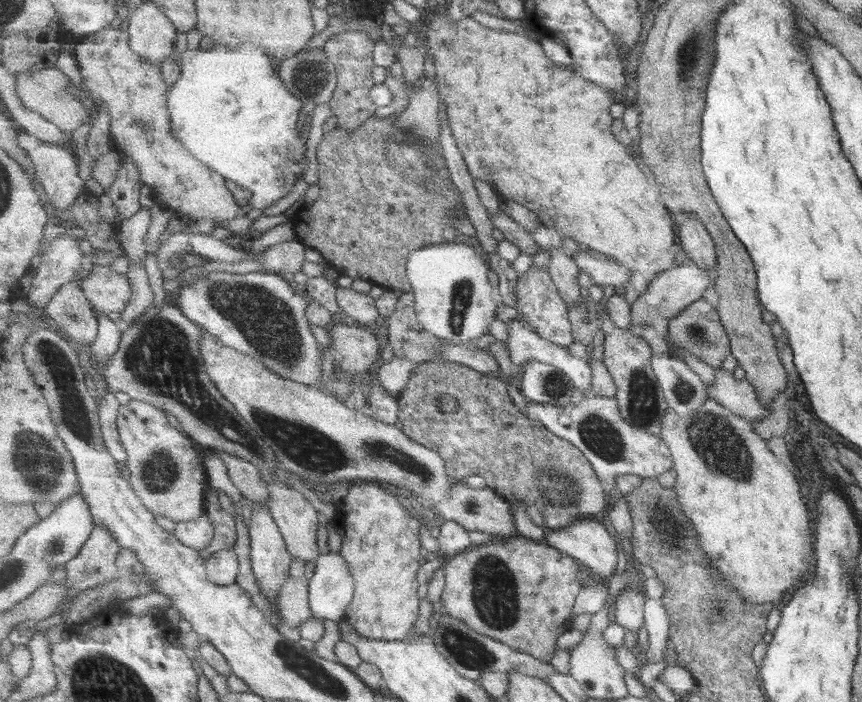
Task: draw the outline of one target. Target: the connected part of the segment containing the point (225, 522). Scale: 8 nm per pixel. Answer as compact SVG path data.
M207 488L205 508L210 519L214 522L215 537L206 549L200 552L204 562L208 562L214 553L224 550L234 550L238 542L238 528L236 528L236 517L233 513L222 508L220 494L216 488Z

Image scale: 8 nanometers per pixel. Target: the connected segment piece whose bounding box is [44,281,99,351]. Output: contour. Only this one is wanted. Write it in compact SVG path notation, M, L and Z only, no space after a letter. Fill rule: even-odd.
M76 281L64 284L48 303L44 313L64 328L73 343L82 344L90 351L99 337L99 315L83 286Z

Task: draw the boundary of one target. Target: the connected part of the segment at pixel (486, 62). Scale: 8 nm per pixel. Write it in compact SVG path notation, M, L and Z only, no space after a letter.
M441 11L440 14L436 14L428 25L424 47L434 55L434 61L436 61L438 68L439 92L447 103L454 135L460 149L464 152L464 158L474 178L489 182L501 196L512 198L524 207L530 208L537 216L540 216L546 227L556 228L571 246L582 246L611 256L632 270L632 278L642 276L648 285L652 284L658 275L678 266L676 254L670 250L678 240L678 234L674 228L674 218L672 218L674 214L670 214L670 210L663 204L660 187L653 181L653 176L642 164L636 151L621 144L619 138L614 134L615 119L612 118L610 108L616 103L618 97L607 89L579 76L573 66L555 64L546 56L539 40L522 36L516 32L492 30L492 28L484 26L482 22L478 22L473 16L468 16L460 22L452 22L448 18L448 13Z

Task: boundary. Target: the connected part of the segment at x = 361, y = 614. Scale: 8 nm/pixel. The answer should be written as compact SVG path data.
M379 481L351 484L349 494L339 503L332 521L344 539L341 556L348 562L351 576L356 582L355 598L344 621L352 624L358 633L374 640L406 640L415 635L420 612L424 612L425 600L418 592L418 572L422 565L420 559L424 558L420 544L421 522L398 501L396 493L380 488Z

